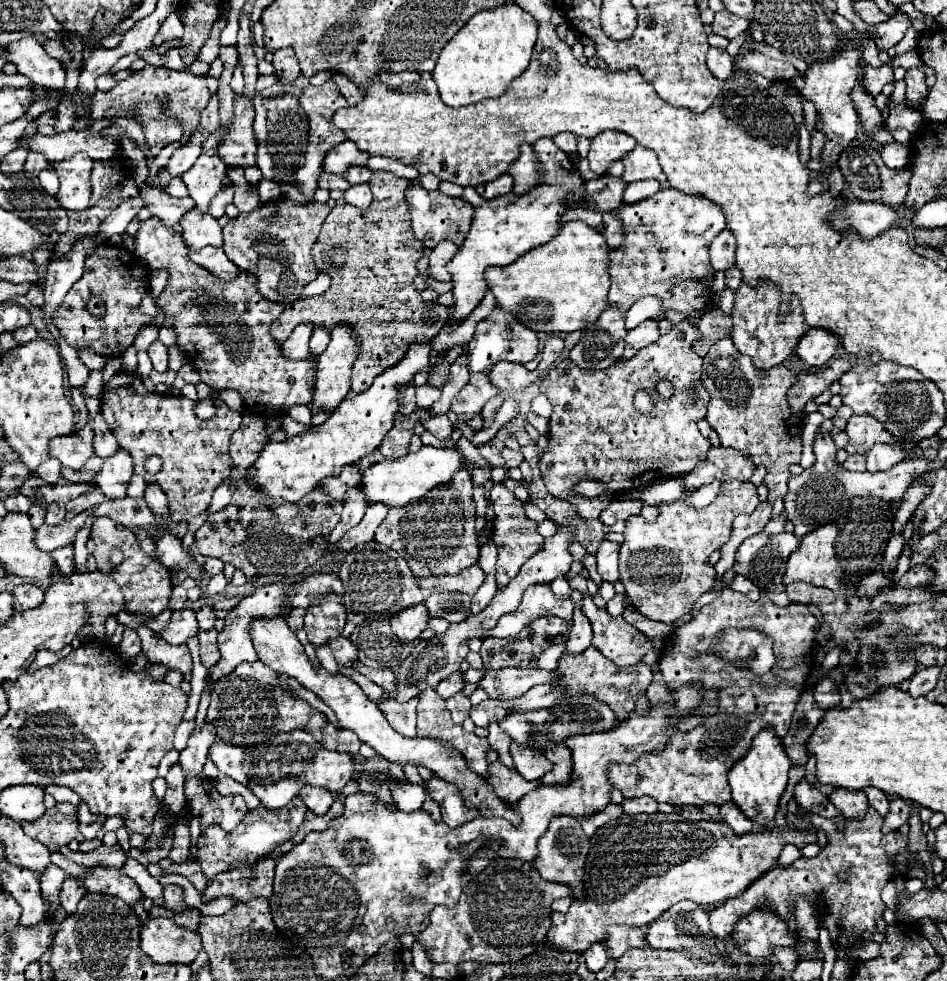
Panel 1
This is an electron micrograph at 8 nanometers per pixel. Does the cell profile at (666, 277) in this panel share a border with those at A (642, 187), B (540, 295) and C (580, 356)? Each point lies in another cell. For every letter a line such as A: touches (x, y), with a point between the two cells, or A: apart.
A: touches (644, 199)
B: touches (610, 277)
C: touches (618, 306)

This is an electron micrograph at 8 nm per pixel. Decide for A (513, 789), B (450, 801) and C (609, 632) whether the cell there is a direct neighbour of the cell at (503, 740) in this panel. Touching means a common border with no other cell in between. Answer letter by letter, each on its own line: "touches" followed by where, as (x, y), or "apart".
A: touches (504, 765)
B: apart
C: apart

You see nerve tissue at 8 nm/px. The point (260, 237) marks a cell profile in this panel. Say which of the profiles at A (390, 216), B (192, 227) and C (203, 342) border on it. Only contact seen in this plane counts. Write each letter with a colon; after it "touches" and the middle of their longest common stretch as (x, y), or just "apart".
A: touches (313, 244)
B: touches (222, 238)
C: touches (260, 291)

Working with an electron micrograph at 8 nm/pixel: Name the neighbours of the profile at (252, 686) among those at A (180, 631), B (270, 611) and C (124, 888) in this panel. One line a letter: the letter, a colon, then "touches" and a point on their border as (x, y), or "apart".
A: apart
B: touches (235, 668)
C: apart

